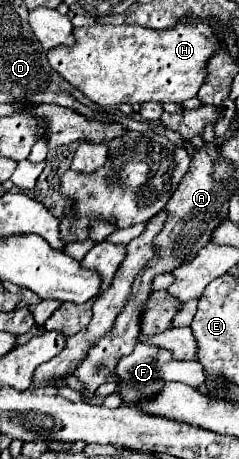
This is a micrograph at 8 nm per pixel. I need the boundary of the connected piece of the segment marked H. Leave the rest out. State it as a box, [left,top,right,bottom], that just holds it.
[47,19,217,109]

